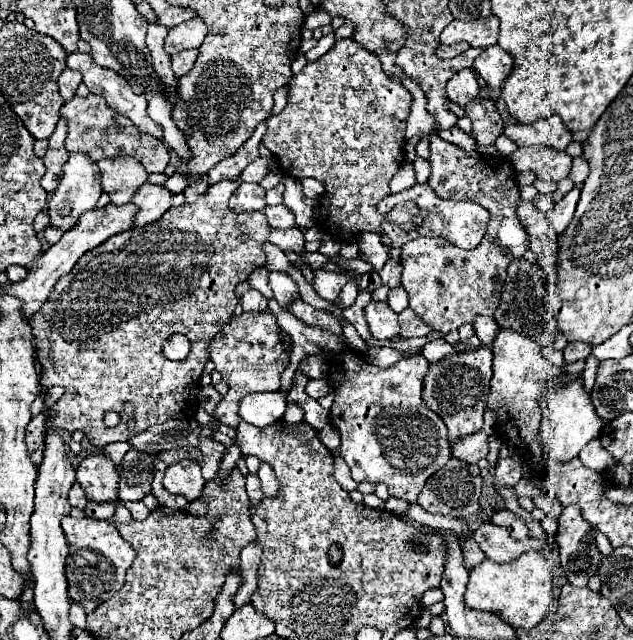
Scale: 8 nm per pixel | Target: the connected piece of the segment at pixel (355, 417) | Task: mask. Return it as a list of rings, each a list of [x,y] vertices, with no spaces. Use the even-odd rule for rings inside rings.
[[[345,347],[341,353],[335,353],[335,371],[333,371],[333,393],[335,401],[331,405],[331,425],[341,435],[339,453],[345,463],[351,467],[351,475],[357,483],[385,483],[393,497],[405,501],[417,501],[419,487],[439,471],[451,459],[451,447],[447,443],[447,427],[443,419],[433,413],[421,399],[423,379],[429,371],[429,361],[423,355],[409,355],[397,361],[393,367],[375,367],[363,359],[363,355]]]

